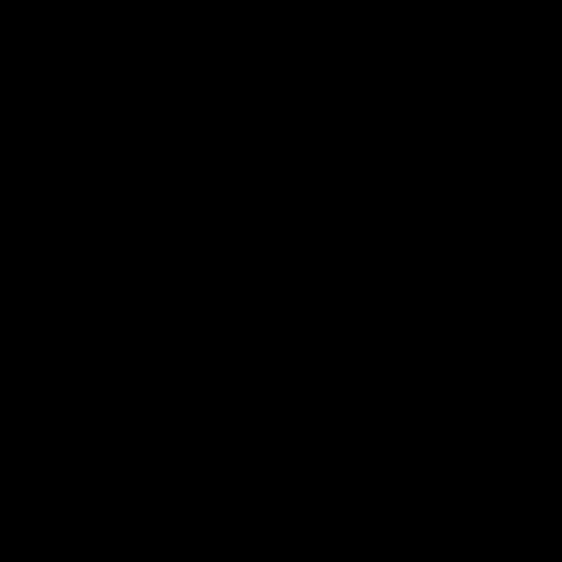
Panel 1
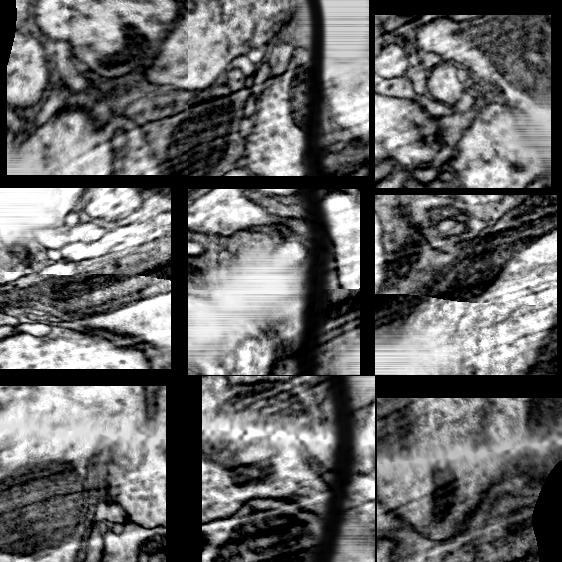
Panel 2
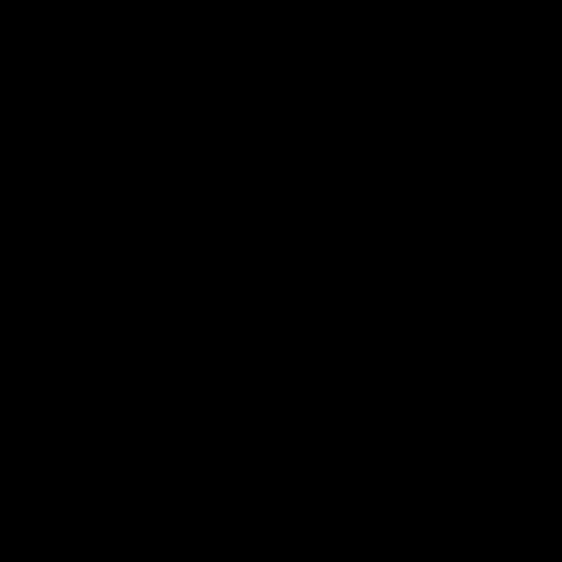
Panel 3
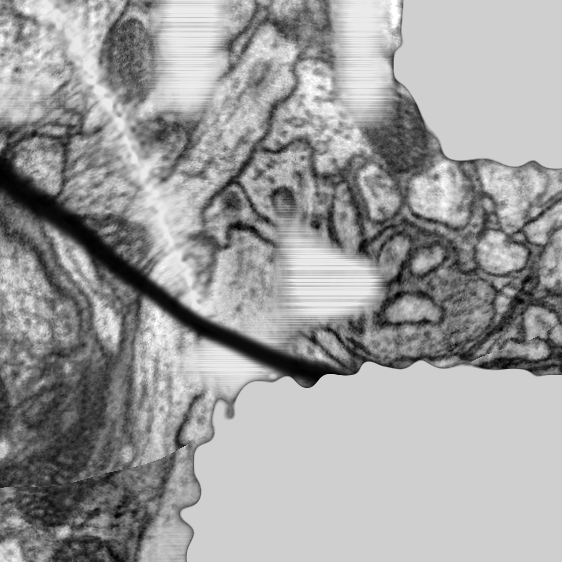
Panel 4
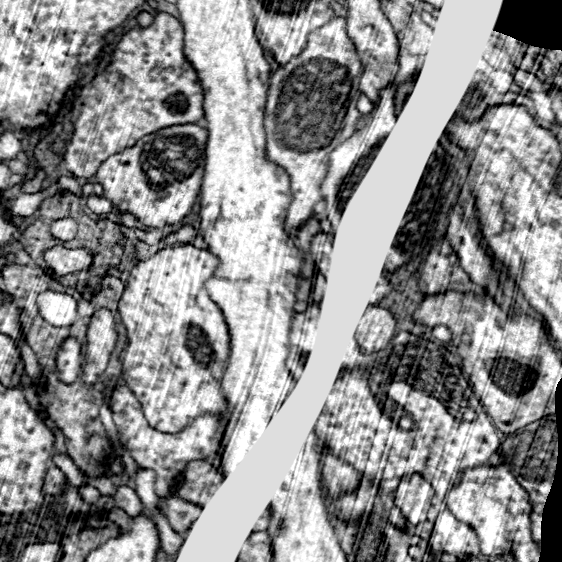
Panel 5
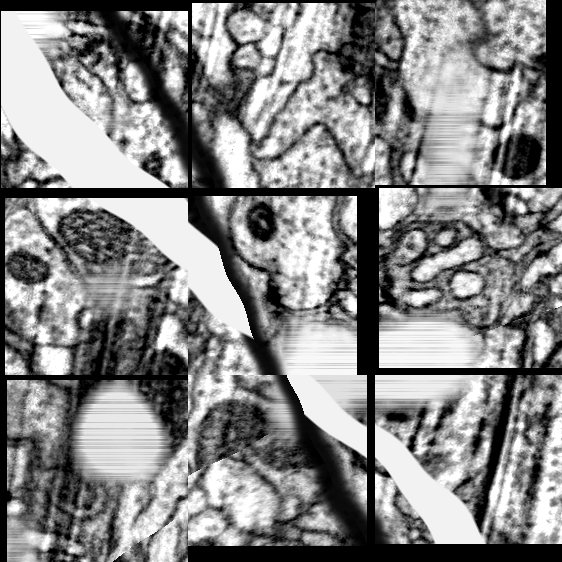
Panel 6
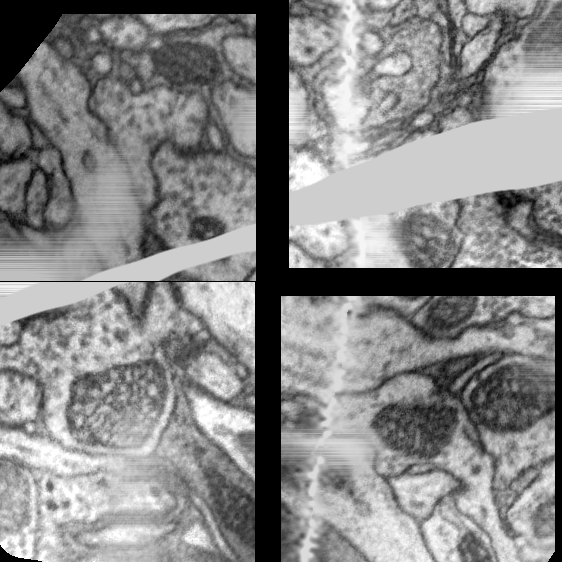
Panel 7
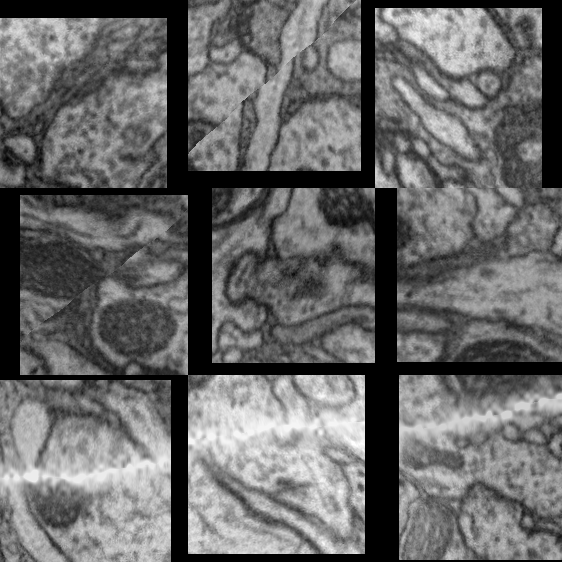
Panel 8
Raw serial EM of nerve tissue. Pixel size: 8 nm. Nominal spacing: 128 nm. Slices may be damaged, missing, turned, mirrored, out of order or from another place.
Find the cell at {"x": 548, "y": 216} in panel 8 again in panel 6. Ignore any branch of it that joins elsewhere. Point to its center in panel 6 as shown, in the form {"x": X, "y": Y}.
{"x": 247, "y": 56}

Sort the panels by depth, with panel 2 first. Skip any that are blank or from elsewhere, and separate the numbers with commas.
2, 4, 7, 6, 5, 8

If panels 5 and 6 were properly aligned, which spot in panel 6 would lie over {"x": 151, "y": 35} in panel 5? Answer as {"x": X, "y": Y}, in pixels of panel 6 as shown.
{"x": 467, "y": 462}

